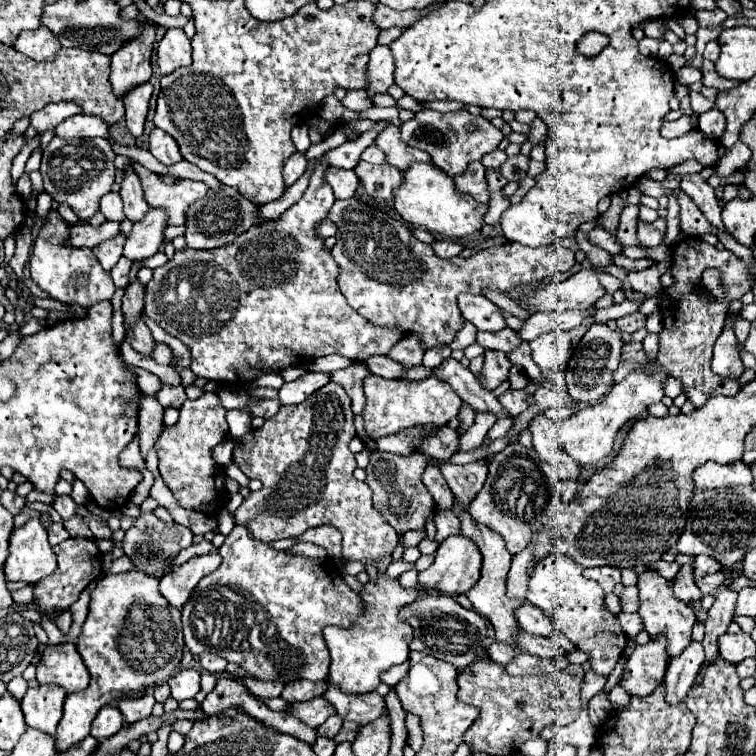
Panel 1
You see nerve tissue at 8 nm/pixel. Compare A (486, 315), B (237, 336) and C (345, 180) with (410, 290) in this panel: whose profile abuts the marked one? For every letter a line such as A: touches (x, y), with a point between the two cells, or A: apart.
A: touches (457, 301)
B: touches (352, 306)
C: touches (344, 198)

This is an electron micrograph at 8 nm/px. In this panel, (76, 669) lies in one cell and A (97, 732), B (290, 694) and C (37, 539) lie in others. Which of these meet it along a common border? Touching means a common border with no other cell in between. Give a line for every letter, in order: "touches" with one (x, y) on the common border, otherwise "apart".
A: apart
B: apart
C: apart

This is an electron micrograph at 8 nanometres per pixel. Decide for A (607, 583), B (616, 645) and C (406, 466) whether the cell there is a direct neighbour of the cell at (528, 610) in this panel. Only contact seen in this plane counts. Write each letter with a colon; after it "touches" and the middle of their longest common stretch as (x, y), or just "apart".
A: apart
B: touches (533, 604)
C: apart

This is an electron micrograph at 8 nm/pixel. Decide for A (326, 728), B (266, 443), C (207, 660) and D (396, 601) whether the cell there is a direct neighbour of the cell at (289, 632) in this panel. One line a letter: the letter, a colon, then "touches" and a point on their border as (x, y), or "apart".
A: apart
B: touches (251, 533)
C: touches (215, 654)
D: touches (343, 628)

